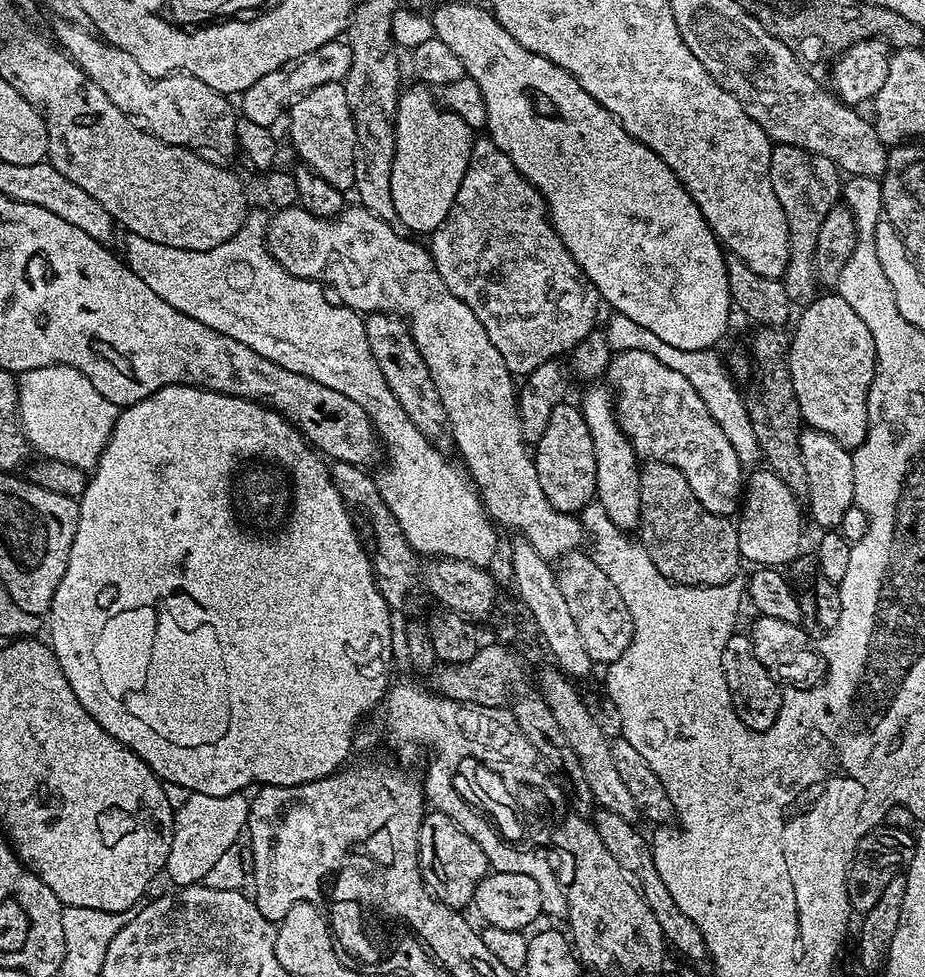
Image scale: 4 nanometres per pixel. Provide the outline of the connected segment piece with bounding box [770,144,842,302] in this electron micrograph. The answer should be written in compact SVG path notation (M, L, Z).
M776 144L770 158L770 182L774 186L774 194L778 194L778 202L782 202L790 238L790 258L782 283L789 301L796 302L803 298L804 292L814 287L812 253L823 219L841 199L842 173L830 158L822 158L822 154L789 144Z

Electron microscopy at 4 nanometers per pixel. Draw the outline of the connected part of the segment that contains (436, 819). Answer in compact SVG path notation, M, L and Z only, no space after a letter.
M435 810L425 814L420 823L420 829L418 830L418 862L420 863L420 876L424 879L424 887L440 903L457 910L467 909L467 904L469 907L473 903L477 886L490 871L486 854L482 854L482 846L478 846L478 842L474 842L474 838L470 838L470 834L462 831L448 815Z

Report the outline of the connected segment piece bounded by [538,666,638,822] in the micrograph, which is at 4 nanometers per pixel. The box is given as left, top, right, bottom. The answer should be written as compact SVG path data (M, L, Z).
M550 666L549 668L540 676L542 682L540 688L538 687L539 695L543 696L545 702L550 706L550 711L554 714L559 728L562 729L571 749L578 756L595 803L600 808L610 810L628 821L635 821L638 816L636 803L634 797L626 791L626 785L622 782L622 777L618 775L618 769L614 767L610 736L604 733L604 728L596 721L595 714L584 705L583 698L572 686L573 681L555 667Z

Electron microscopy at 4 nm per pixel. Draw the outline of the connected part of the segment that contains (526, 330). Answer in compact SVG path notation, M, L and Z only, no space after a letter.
M481 138L473 143L462 186L454 194L454 206L450 206L450 214L431 233L430 240L432 261L442 282L474 310L474 318L482 322L494 350L502 354L502 362L517 377L523 378L539 364L563 357L563 352L571 353L597 327L596 311L602 308L599 292L558 238L540 191L492 140Z

